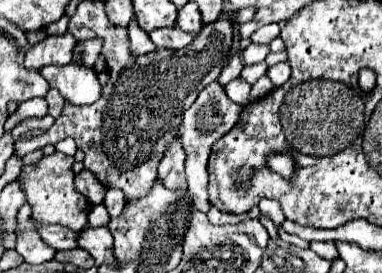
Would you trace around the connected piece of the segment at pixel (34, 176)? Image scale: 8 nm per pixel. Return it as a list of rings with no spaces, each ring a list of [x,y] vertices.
[[[54,152],[50,156],[42,156],[38,166],[22,166],[18,180],[26,190],[26,202],[32,206],[32,220],[36,224],[60,224],[70,230],[82,230],[88,222],[90,204],[82,194],[74,190],[74,158]]]

